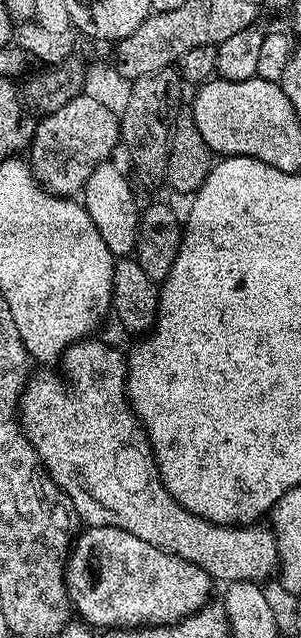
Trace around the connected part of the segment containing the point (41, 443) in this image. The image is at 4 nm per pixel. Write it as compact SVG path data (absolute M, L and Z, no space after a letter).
M85 339L76 342L70 346L64 353L62 358L62 366L64 365L64 373L68 376L68 385L63 385L58 378L52 373L40 373L29 380L23 397L20 398L20 407L18 410L18 420L24 427L30 443L34 447L34 451L38 451L40 461L44 465L45 471L54 479L56 486L62 490L70 499L70 503L74 503L76 508L76 516L85 526L91 527L114 527L122 531L130 531L130 535L138 535L138 539L146 539L146 543L150 543L159 549L165 549L168 553L178 555L182 559L186 559L190 563L194 563L198 567L202 567L210 576L213 582L231 583L234 581L255 581L264 583L268 576L275 574L278 569L280 552L276 546L276 537L273 535L271 528L264 523L253 523L250 525L216 525L212 521L202 519L198 515L194 515L190 511L186 511L186 507L182 507L182 503L178 503L170 495L170 491L166 491L166 487L160 478L160 472L156 466L156 460L152 454L152 448L148 442L148 436L143 425L136 417L131 403L128 401L128 363L123 352L119 353L112 345L107 345L104 341L96 341L97 339Z

